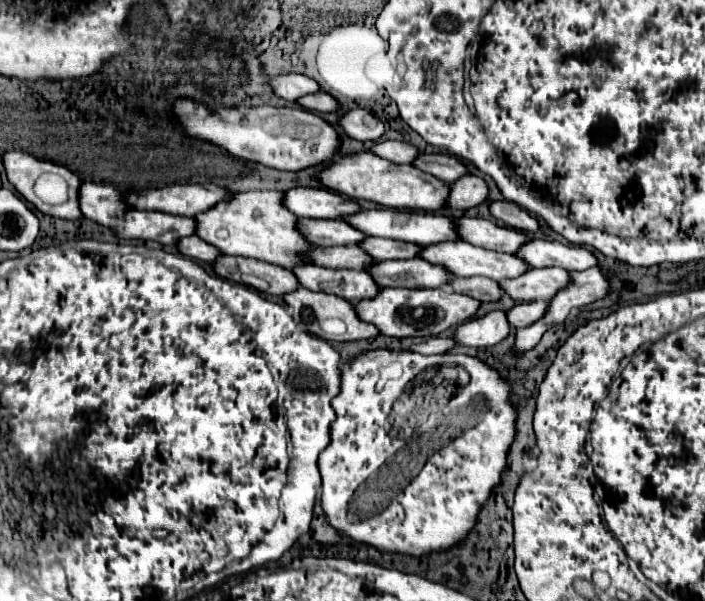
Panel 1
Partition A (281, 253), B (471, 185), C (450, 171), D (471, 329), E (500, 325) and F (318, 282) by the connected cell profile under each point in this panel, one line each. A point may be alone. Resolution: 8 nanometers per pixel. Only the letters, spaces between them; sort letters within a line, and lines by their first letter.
A
B
C
D E
F

